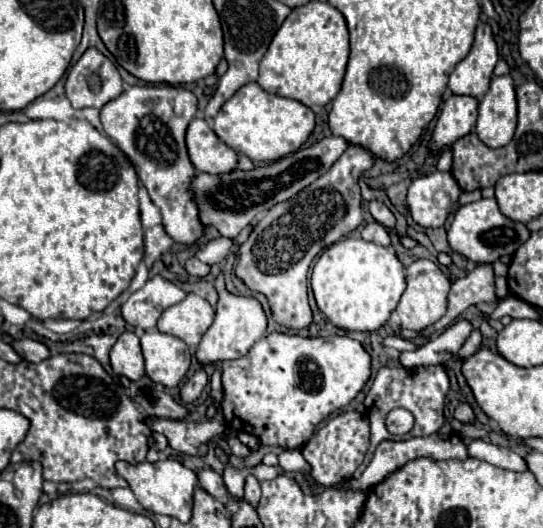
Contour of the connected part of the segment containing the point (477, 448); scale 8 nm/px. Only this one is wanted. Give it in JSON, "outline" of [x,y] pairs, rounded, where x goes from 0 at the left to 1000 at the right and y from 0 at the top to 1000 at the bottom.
{"outline":[[[871,833],[860,848],[864,864],[871,867],[886,867],[908,883],[919,883],[919,886],[934,886],[934,890],[945,890],[945,894],[963,894],[971,890],[967,883],[967,871],[948,860],[945,852],[937,848],[926,848],[926,845],[912,845],[912,841],[901,841],[901,837],[890,837],[890,833]]]}

